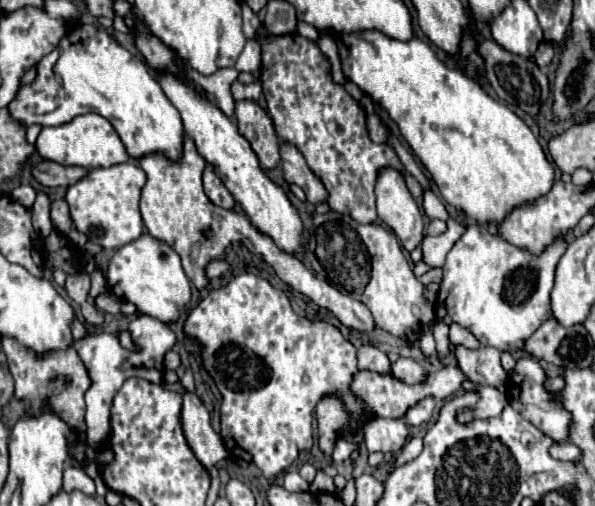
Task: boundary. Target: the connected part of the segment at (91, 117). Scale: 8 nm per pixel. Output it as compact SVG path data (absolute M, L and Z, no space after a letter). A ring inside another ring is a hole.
M86 113L86 115L74 117L70 123L64 123L58 127L44 127L36 139L36 151L44 159L50 159L62 165L80 165L86 169L110 167L110 165L126 163L130 159L112 123L98 113Z

